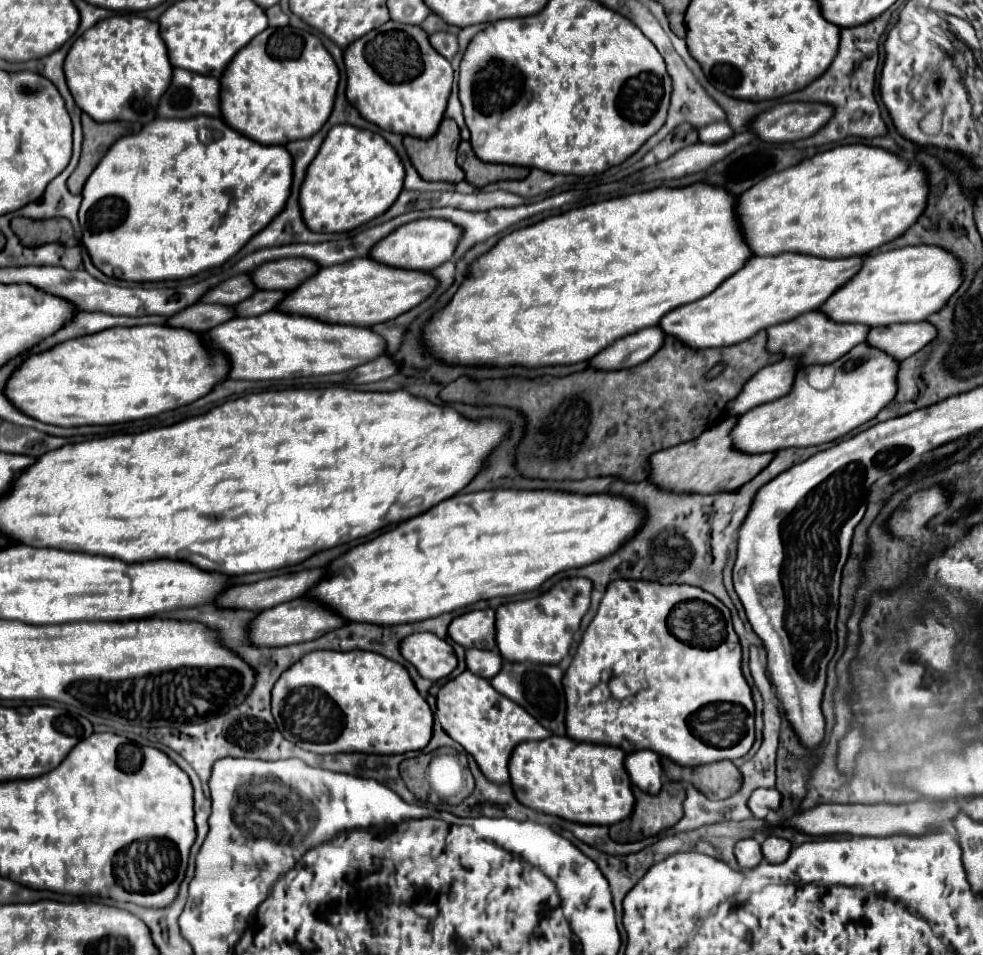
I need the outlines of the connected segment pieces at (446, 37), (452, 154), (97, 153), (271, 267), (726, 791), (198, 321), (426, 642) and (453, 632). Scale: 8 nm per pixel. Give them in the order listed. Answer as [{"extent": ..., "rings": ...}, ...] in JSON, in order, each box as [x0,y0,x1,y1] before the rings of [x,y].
[{"extent":[429,33,459,59],"rings":[[[433,33],[429,41],[435,47],[435,51],[439,51],[445,59],[453,59],[455,53],[459,51],[459,43],[453,33]]]},{"extent":[403,119,465,181],"rings":[[[443,119],[437,133],[419,139],[419,137],[405,137],[403,145],[407,155],[419,175],[427,181],[461,181],[465,179],[463,169],[457,165],[457,145],[461,141],[459,127],[453,119]]]},{"extent":[69,115,127,195],"rings":[[[83,115],[83,153],[77,169],[69,177],[69,191],[79,195],[87,177],[93,173],[107,149],[127,133],[125,123],[97,123],[89,115]]]},{"extent":[251,257,319,291],"rings":[[[289,257],[277,259],[259,265],[251,271],[251,279],[261,289],[275,289],[275,291],[293,291],[309,277],[319,273],[319,265],[313,259],[303,257]]]},{"extent":[661,759,743,799],"rings":[[[661,759],[663,771],[671,781],[691,783],[709,799],[727,799],[743,785],[743,775],[731,761],[719,761],[703,767],[679,767],[669,759]]]},{"extent":[167,303,237,331],"rings":[[[195,303],[187,307],[185,311],[173,315],[167,325],[171,327],[187,327],[191,331],[209,331],[221,323],[227,323],[229,319],[237,317],[233,307],[223,305],[209,305],[209,303]]]},{"extent":[401,633,457,681],"rings":[[[413,633],[401,641],[401,655],[415,665],[421,677],[439,681],[457,667],[453,647],[435,633]]]},{"extent":[449,611,497,649],"rings":[[[469,611],[455,617],[449,625],[449,637],[465,649],[497,649],[495,647],[495,611]]]}]

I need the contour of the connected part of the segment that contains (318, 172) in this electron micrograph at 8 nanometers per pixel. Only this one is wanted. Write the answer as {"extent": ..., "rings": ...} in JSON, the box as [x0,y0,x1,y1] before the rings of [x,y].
{"extent":[299,125,405,233],"rings":[[[353,125],[329,129],[317,157],[307,169],[299,205],[311,231],[343,233],[383,215],[403,191],[405,169],[397,151],[379,135]]]}

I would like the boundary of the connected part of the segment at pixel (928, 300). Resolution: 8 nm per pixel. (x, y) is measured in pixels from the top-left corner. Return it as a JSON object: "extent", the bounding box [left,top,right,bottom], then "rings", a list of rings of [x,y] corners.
{"extent":[821,247,963,325],"rings":[[[901,247],[877,255],[865,255],[861,271],[831,295],[821,307],[837,321],[891,325],[903,321],[925,321],[947,305],[963,283],[963,263],[947,255],[943,247]]]}

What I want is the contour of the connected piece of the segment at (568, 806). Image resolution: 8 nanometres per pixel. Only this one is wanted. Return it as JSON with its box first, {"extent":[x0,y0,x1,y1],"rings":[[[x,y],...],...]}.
{"extent":[509,735,635,827],"rings":[[[551,735],[543,741],[525,741],[513,749],[509,759],[511,785],[519,803],[529,809],[583,825],[609,827],[631,817],[635,809],[623,759],[625,753],[619,751],[619,747],[575,743],[569,737]]]}

